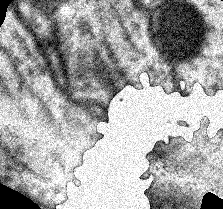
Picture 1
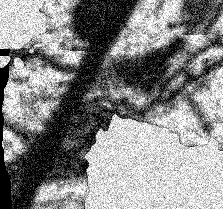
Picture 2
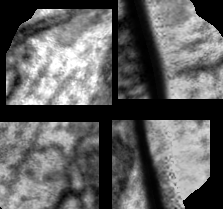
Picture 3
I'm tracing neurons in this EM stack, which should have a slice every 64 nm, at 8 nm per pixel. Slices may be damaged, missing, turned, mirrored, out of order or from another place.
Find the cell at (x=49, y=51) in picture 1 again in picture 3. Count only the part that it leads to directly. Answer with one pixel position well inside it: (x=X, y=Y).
(x=75, y=176)

